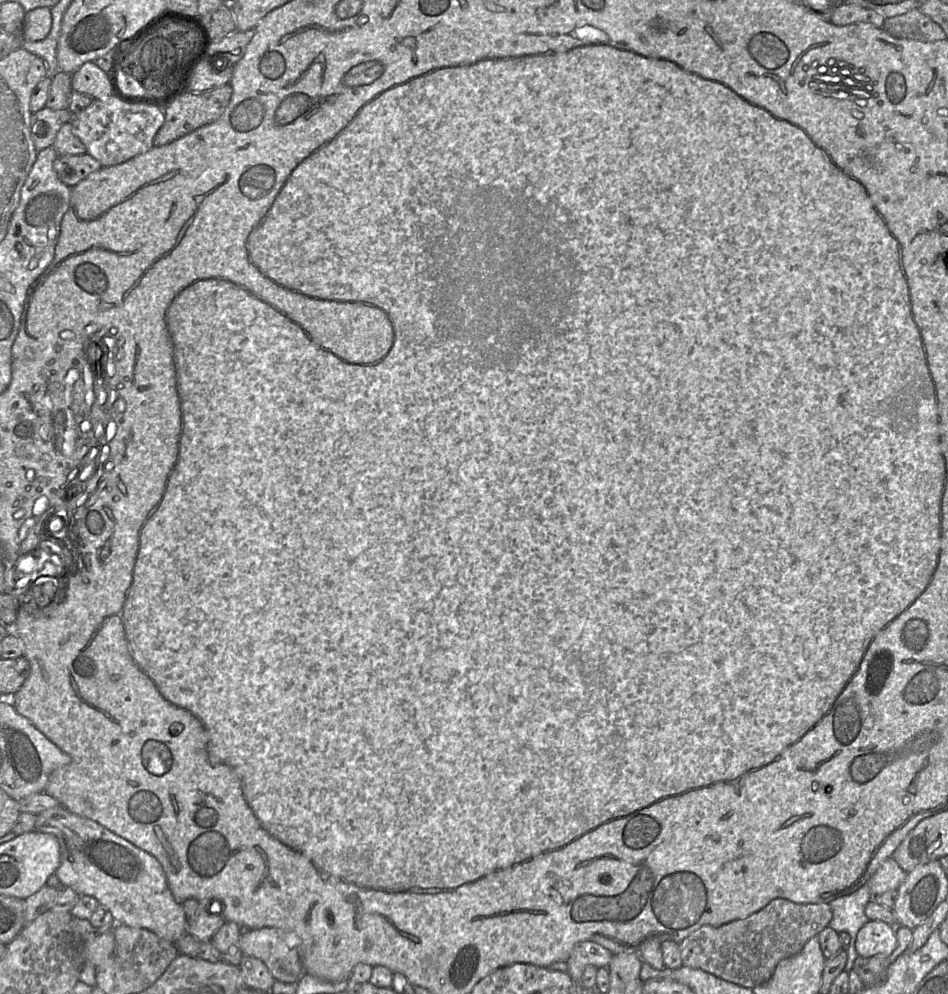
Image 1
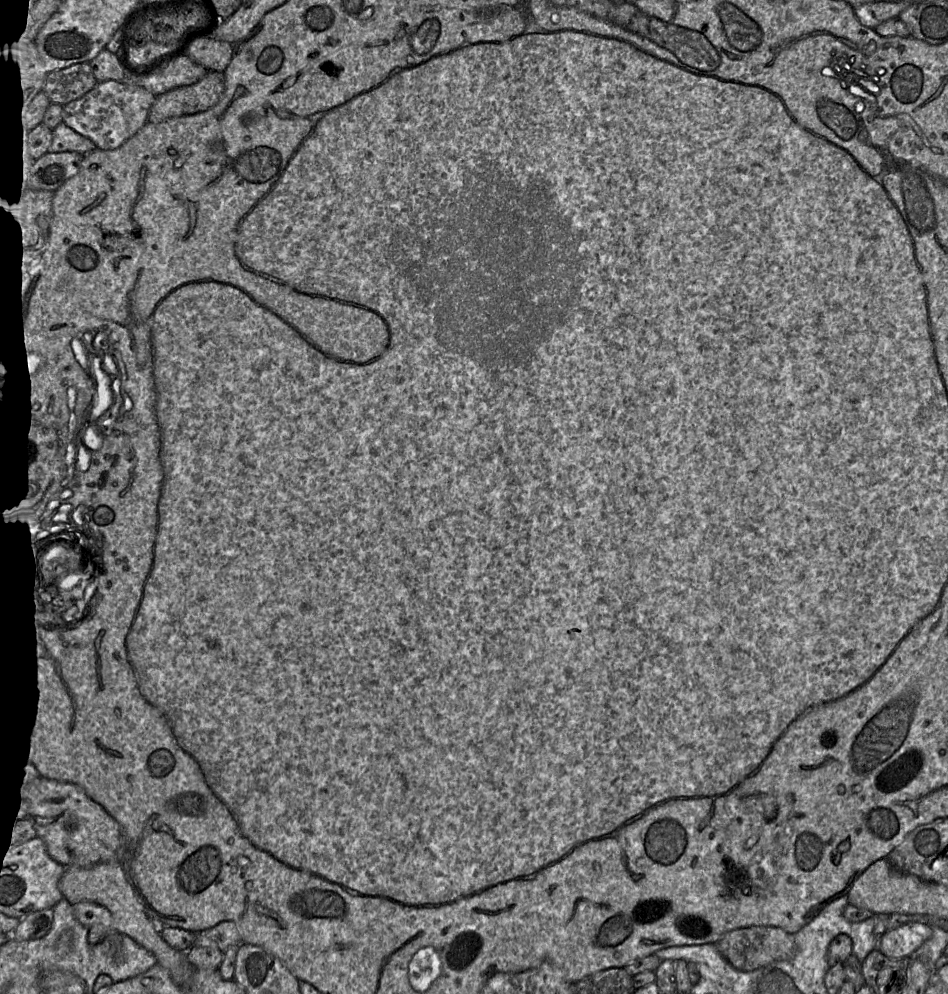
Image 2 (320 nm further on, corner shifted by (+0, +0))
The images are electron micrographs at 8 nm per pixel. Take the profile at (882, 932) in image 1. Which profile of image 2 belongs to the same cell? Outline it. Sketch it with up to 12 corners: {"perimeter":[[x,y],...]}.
{"perimeter":[[922,918],[886,931],[877,948],[889,958],[910,958],[931,937]]}

